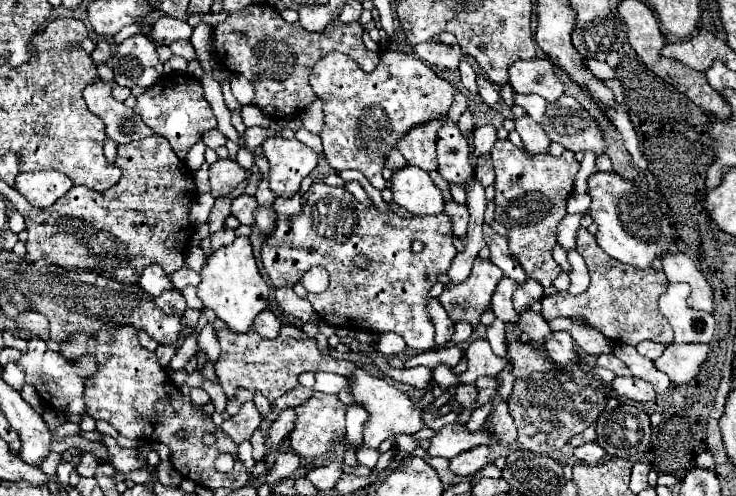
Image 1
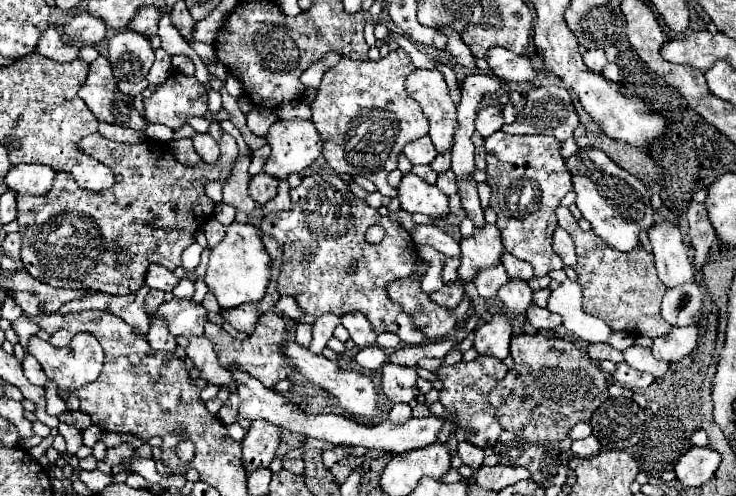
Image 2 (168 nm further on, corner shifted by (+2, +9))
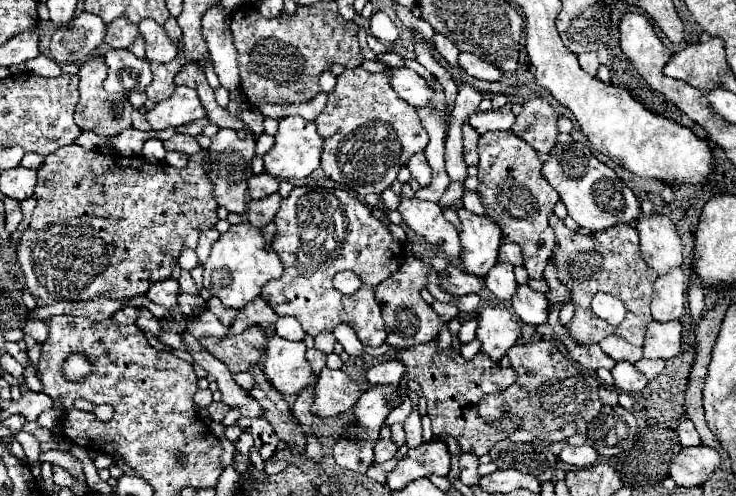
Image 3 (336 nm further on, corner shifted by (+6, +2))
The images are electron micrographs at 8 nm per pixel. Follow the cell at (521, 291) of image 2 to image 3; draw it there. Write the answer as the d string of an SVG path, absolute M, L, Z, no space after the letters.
M495 264L493 270L485 276L485 286L499 298L509 302L517 294L517 282L513 276L513 266L511 264Z

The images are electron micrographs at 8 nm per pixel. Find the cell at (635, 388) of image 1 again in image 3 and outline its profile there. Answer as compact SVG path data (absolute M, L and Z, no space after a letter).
M617 362L615 368L611 370L615 378L615 388L629 394L629 392L639 392L645 388L647 378L629 362Z

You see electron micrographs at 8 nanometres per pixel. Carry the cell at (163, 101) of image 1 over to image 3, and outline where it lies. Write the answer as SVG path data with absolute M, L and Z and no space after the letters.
M177 86L169 98L147 110L147 120L153 130L165 130L171 126L177 128L199 118L205 118L205 108L199 102L197 90L189 86Z

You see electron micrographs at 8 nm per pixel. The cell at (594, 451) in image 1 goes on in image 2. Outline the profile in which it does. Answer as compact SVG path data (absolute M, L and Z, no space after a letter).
M589 435L587 439L581 439L581 441L573 441L573 445L571 445L571 451L577 457L591 457L591 455L599 453L599 449L601 449L601 445L593 435Z

